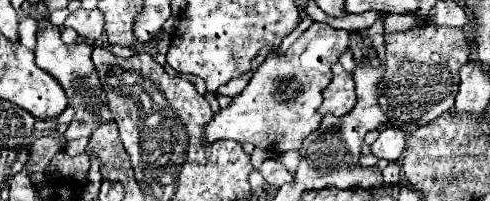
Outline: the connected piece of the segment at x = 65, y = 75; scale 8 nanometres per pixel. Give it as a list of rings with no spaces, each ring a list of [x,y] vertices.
[[[49,26],[43,32],[37,34],[37,46],[35,46],[35,62],[39,68],[49,72],[65,90],[69,106],[75,110],[73,120],[69,122],[69,128],[65,132],[65,140],[73,138],[89,138],[93,130],[99,128],[101,122],[115,122],[113,112],[109,112],[109,106],[105,104],[105,90],[101,88],[97,70],[91,62],[91,48],[89,44],[73,44],[67,46],[61,42],[61,34],[57,26]]]

